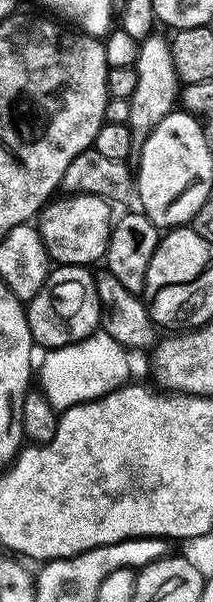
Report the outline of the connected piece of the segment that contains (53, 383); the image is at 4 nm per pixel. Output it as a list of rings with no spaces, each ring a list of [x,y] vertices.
[[[103,330],[93,332],[74,344],[46,351],[42,356],[45,357],[39,360],[39,391],[45,395],[49,405],[58,410],[98,400],[130,379],[130,353]]]

